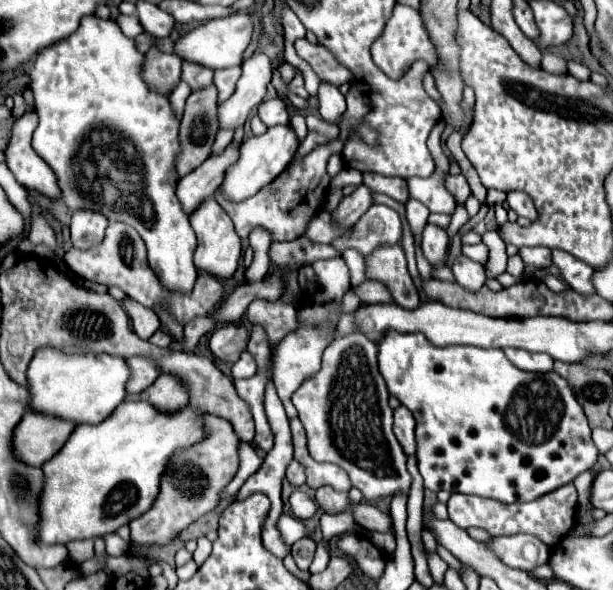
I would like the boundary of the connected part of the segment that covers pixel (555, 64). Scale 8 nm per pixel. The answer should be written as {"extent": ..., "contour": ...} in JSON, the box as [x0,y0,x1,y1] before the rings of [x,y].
{"extent":[541,50,567,74],"contour":[[[543,50],[543,58],[541,58],[541,66],[543,70],[547,72],[553,72],[553,74],[567,74],[567,66],[565,66],[565,60],[557,54],[551,54],[547,50]]]}

